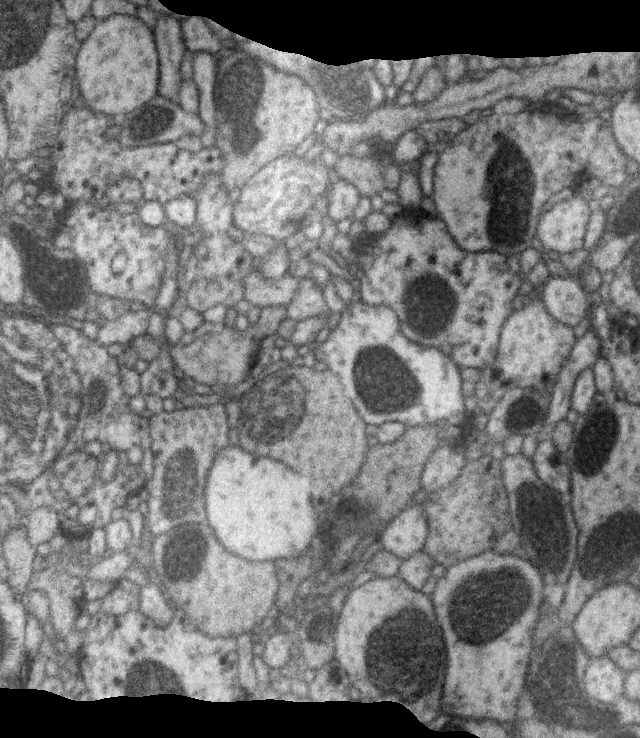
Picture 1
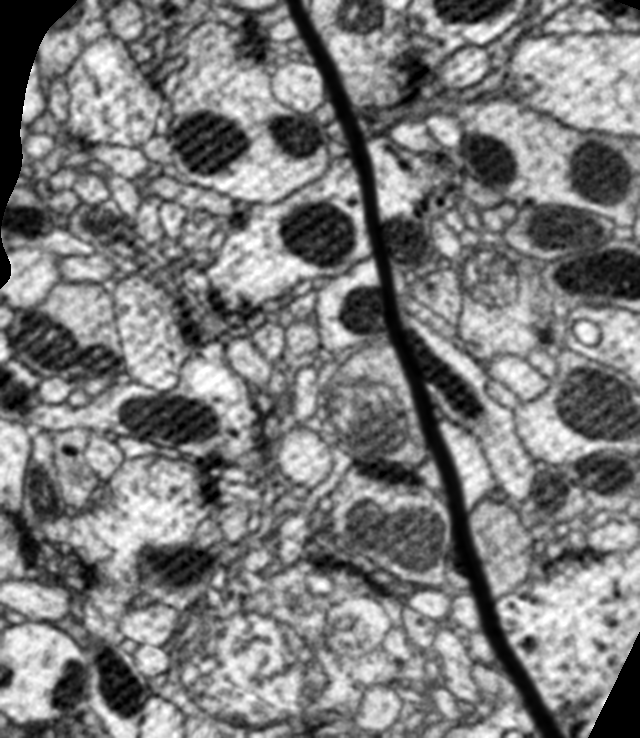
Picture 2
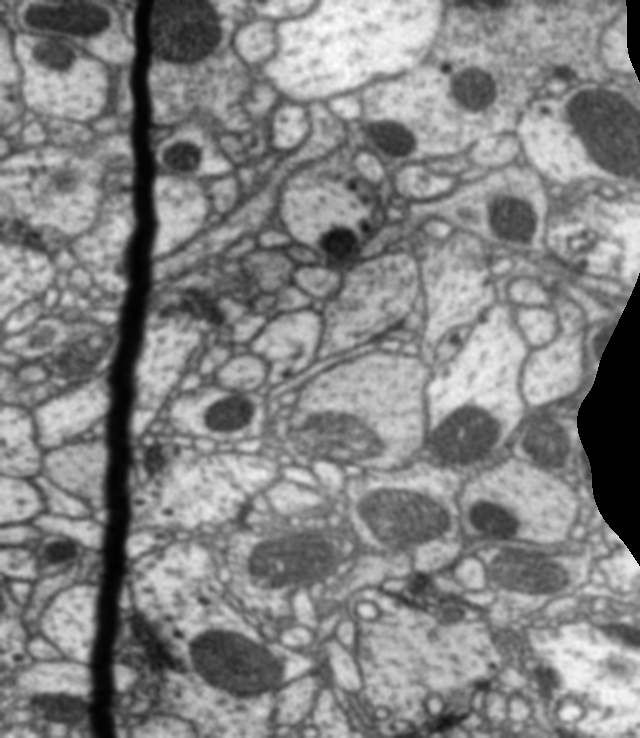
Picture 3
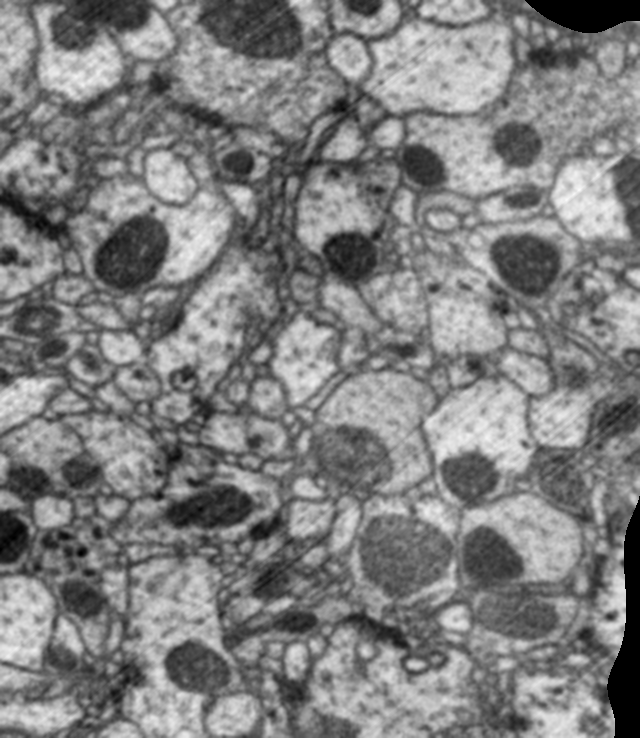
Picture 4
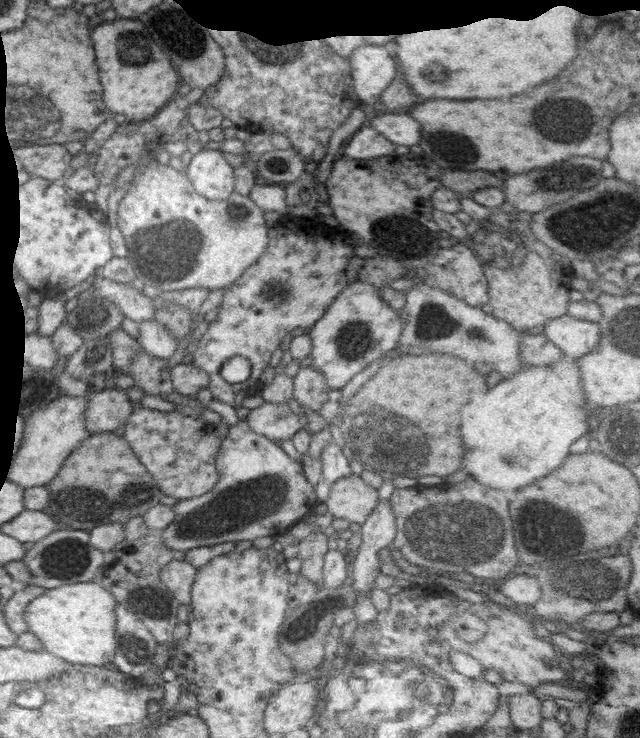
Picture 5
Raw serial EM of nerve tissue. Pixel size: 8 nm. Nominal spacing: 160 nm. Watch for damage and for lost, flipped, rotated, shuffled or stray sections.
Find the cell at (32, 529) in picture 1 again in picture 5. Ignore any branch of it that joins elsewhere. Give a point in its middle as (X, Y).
(524, 710)

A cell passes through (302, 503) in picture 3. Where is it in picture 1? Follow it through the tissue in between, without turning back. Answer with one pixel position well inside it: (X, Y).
(222, 357)

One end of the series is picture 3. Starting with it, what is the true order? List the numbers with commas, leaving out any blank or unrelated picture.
3, 4, 5, 2, 1

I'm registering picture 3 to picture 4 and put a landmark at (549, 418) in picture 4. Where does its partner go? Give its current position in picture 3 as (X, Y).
(535, 367)

